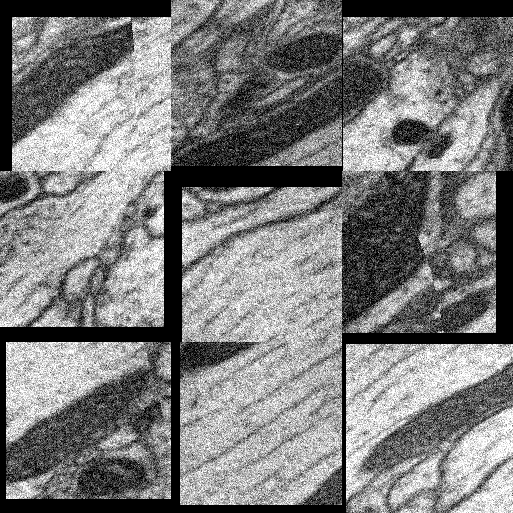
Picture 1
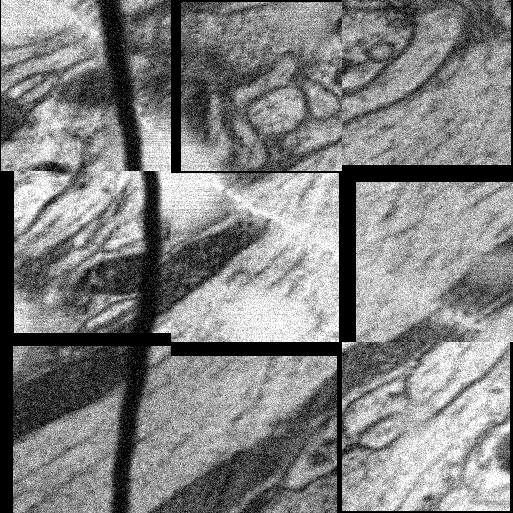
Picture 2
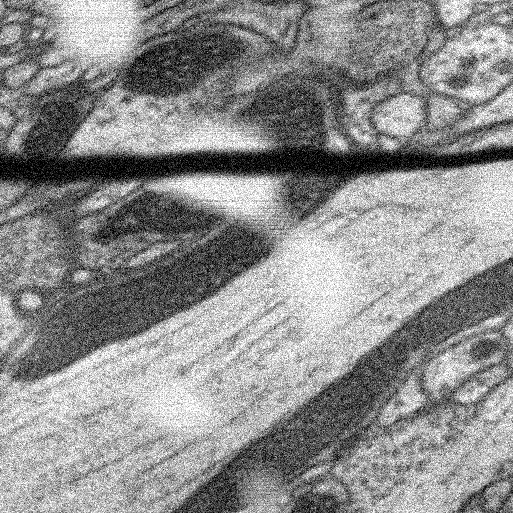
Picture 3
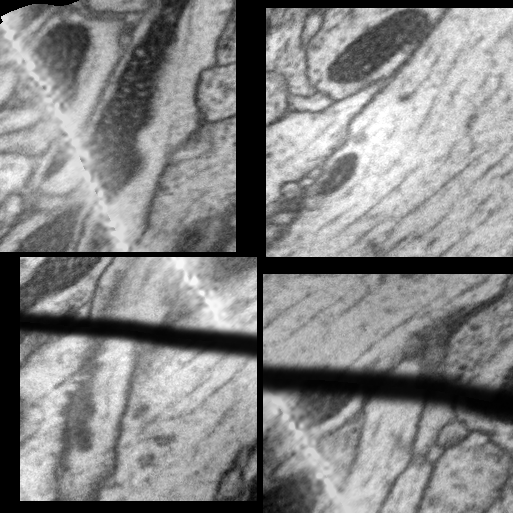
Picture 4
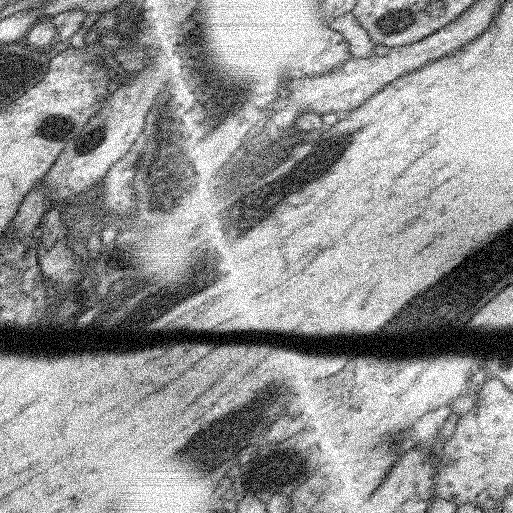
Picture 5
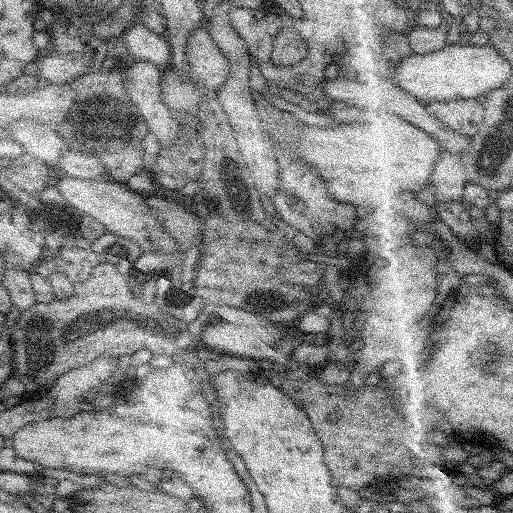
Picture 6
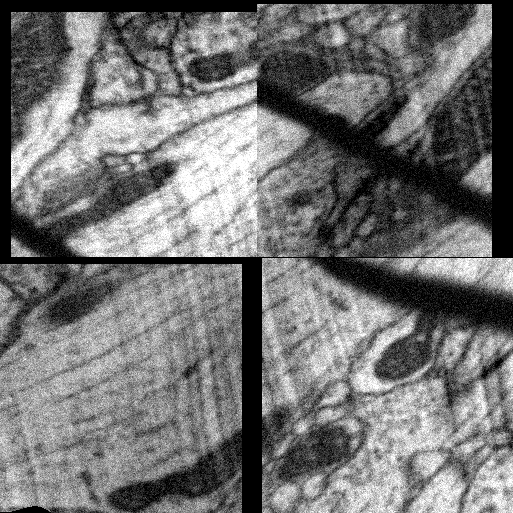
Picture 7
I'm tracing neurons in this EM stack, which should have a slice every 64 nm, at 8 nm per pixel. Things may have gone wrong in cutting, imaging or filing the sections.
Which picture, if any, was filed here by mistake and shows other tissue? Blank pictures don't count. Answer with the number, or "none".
6

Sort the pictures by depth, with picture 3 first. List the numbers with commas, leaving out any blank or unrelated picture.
3, 2, 1, 5, 7, 4

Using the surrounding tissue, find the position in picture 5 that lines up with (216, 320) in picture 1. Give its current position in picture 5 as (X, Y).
(376, 160)

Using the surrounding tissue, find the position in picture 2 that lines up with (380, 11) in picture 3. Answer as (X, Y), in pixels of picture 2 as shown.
(263, 13)

